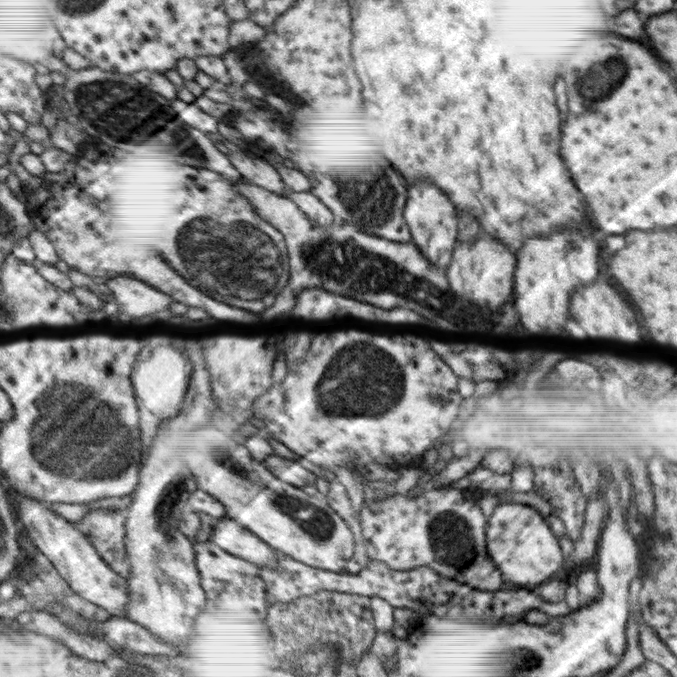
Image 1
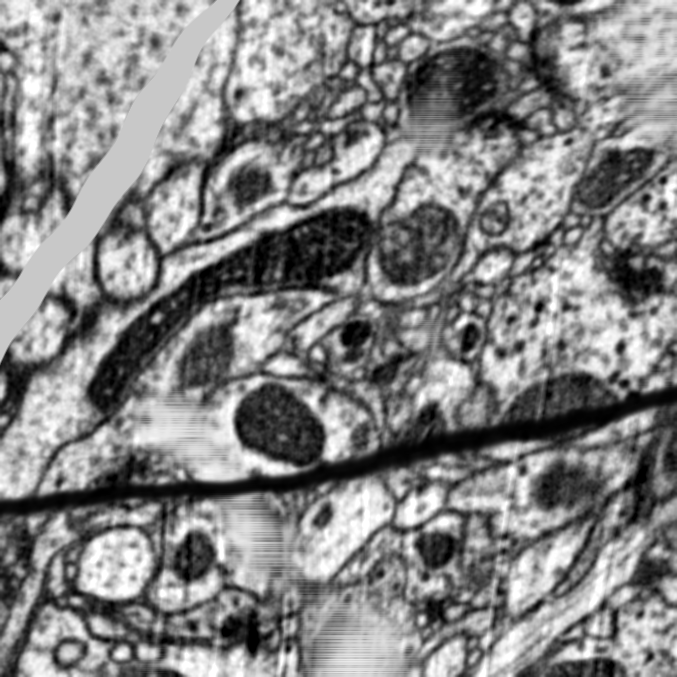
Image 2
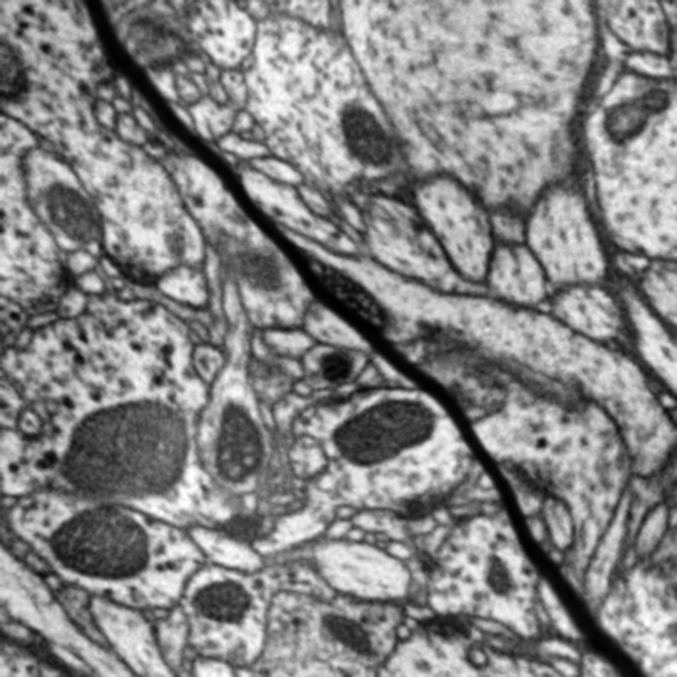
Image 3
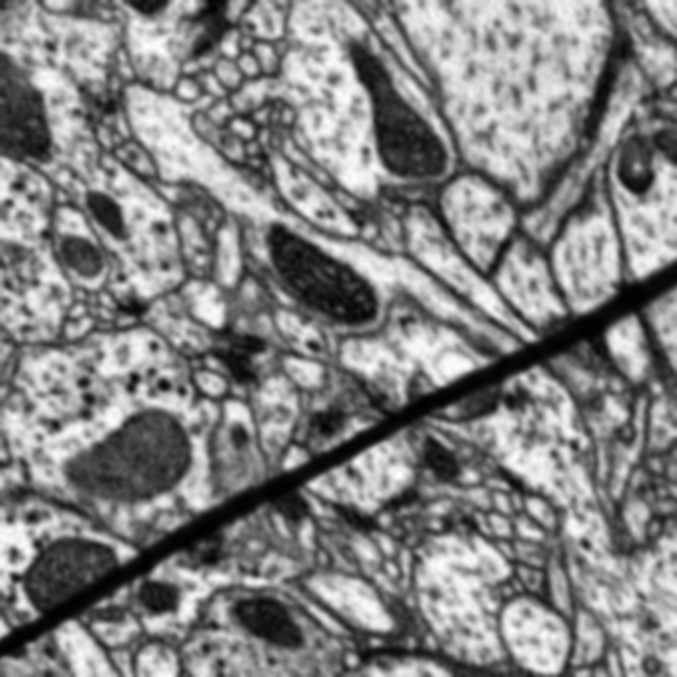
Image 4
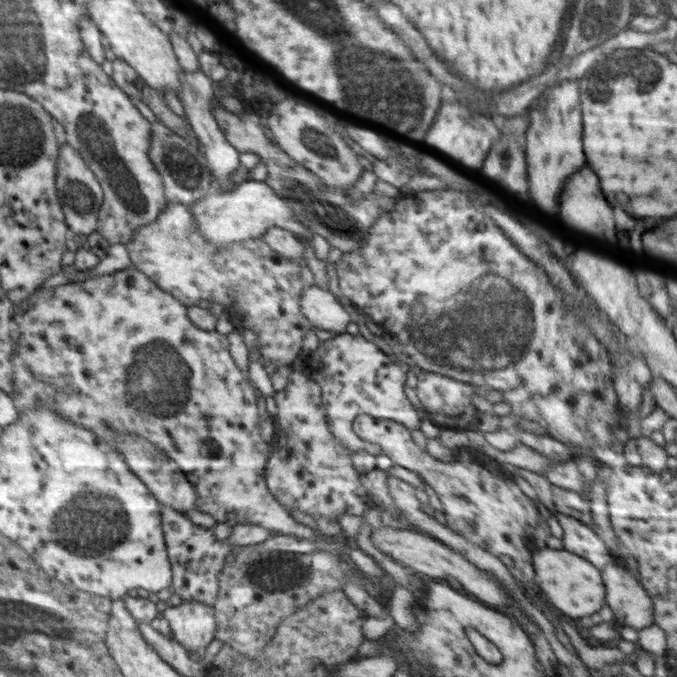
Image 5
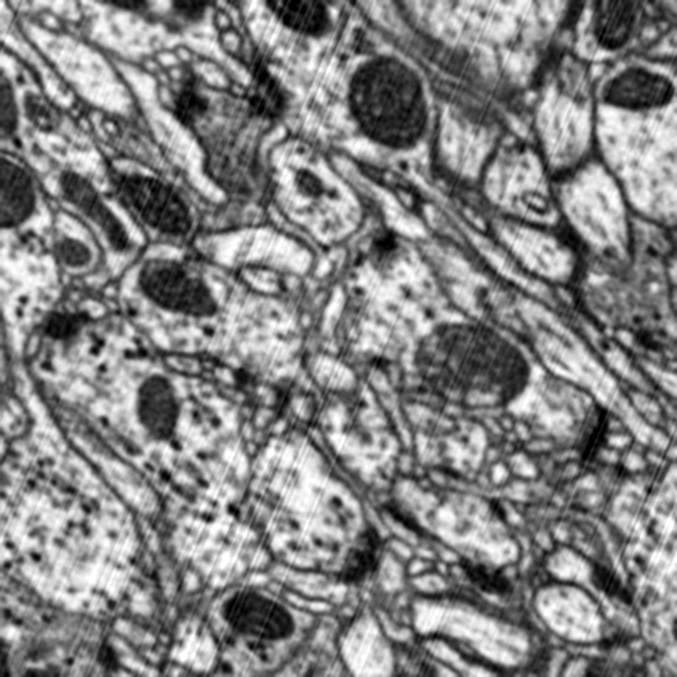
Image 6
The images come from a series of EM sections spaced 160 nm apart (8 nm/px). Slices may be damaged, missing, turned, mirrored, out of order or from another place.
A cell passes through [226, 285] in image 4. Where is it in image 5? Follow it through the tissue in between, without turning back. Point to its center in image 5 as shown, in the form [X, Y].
[197, 90]

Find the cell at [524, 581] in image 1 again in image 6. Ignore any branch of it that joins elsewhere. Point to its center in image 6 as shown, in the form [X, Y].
[571, 613]

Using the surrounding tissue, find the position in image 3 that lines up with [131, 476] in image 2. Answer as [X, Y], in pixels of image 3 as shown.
[533, 483]

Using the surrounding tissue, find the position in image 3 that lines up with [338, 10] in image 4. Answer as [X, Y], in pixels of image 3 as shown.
[290, 18]

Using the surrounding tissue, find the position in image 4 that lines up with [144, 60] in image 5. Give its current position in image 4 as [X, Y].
[150, 124]

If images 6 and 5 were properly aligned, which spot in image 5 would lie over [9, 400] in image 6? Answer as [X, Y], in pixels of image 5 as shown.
[8, 362]

